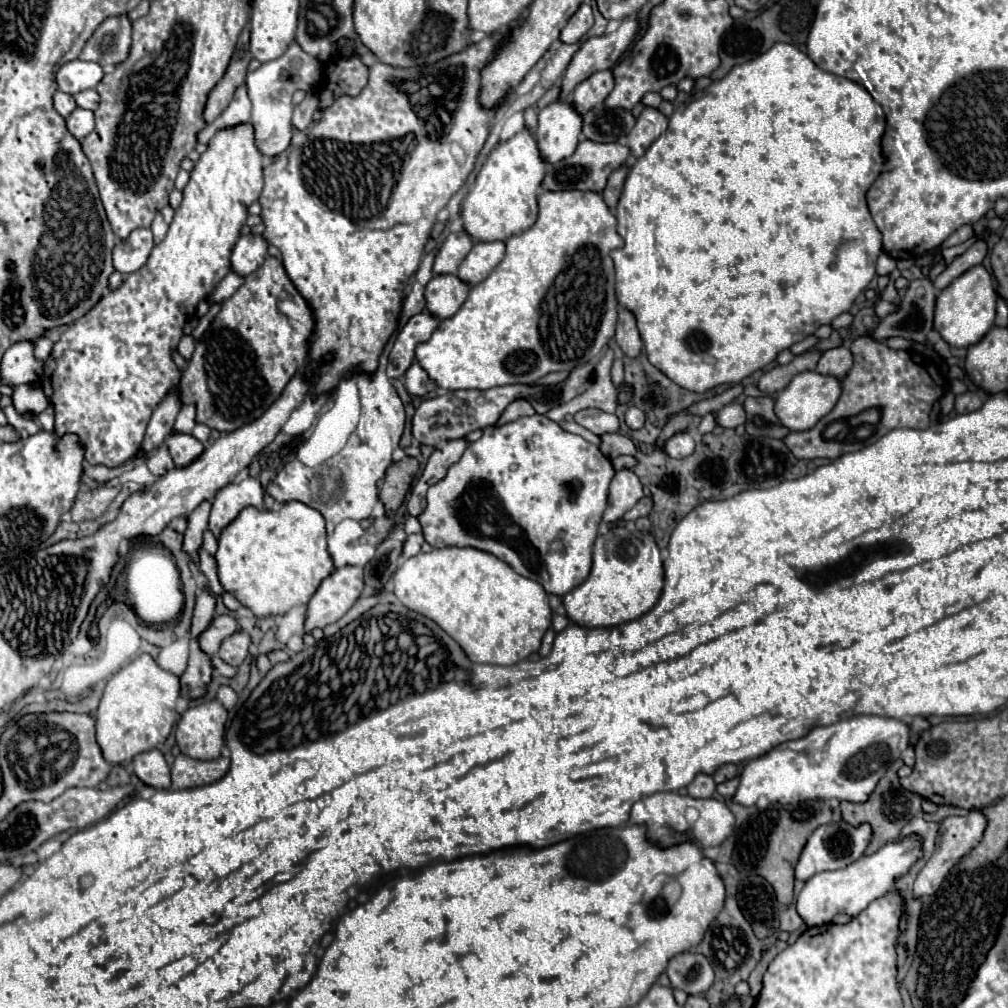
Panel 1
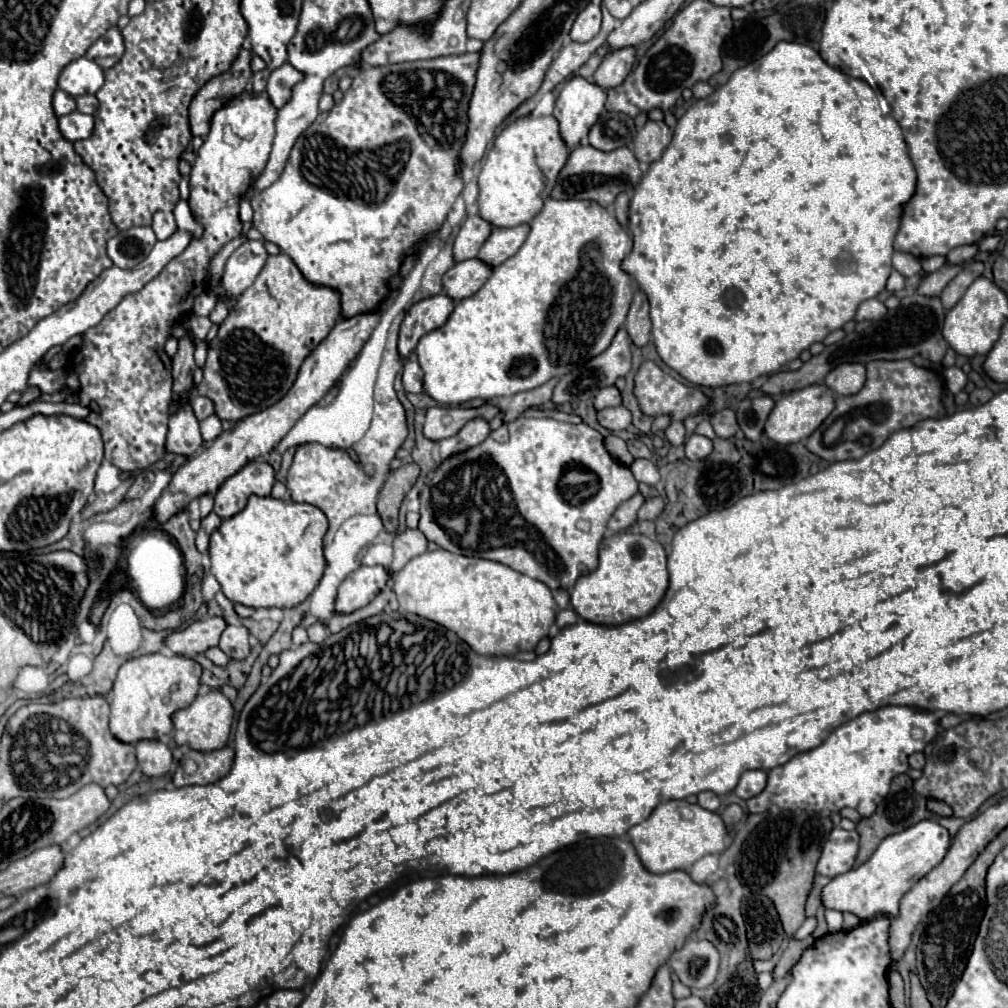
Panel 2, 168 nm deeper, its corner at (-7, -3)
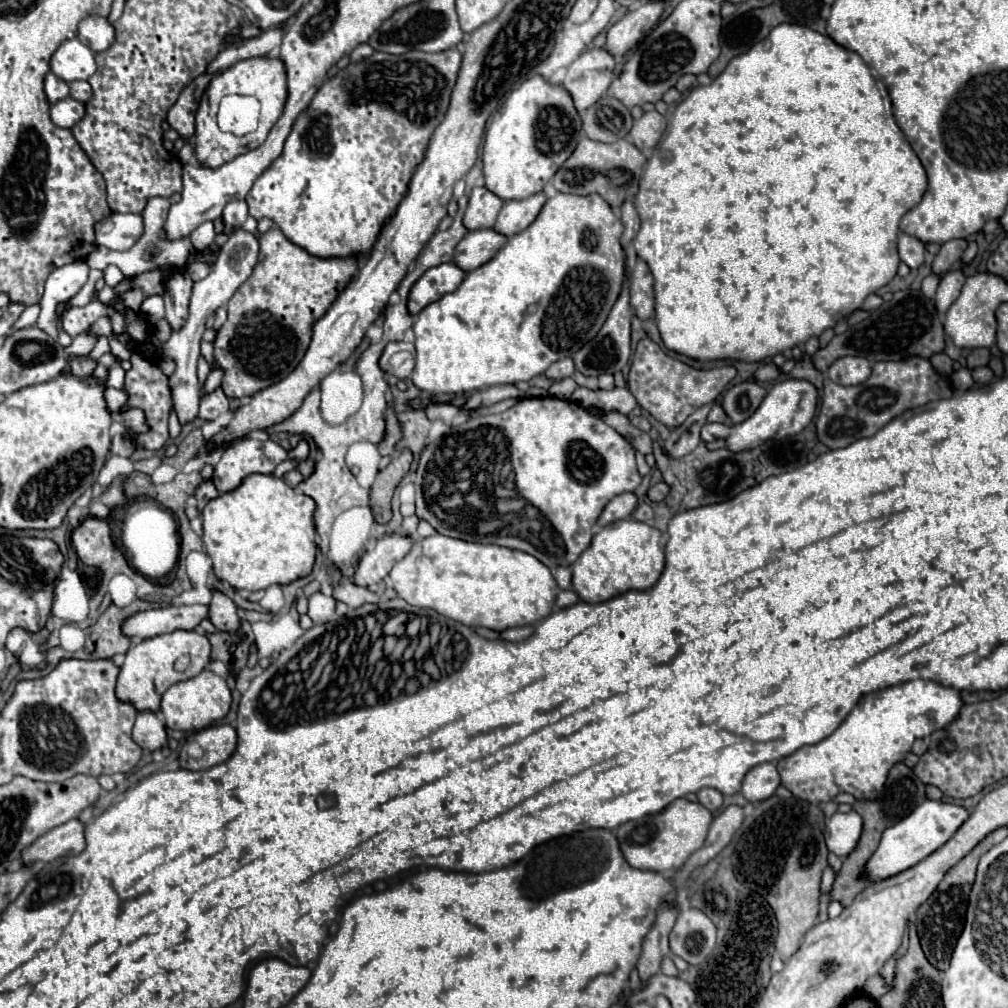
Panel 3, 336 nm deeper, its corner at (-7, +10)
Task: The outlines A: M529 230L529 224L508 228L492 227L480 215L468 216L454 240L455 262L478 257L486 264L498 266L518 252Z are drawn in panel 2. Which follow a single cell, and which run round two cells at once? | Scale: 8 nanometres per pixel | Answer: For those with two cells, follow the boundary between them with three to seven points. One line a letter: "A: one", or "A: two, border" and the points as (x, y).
A: two, border (493, 227), (479, 248), (477, 256)

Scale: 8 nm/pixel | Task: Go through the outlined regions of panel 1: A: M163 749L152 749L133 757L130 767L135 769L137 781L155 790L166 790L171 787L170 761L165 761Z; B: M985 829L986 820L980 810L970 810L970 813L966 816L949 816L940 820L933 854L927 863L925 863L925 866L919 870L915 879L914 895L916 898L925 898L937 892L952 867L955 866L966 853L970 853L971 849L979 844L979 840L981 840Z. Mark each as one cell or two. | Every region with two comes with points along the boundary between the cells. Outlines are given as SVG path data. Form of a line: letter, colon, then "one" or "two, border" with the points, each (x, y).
A: one
B: one

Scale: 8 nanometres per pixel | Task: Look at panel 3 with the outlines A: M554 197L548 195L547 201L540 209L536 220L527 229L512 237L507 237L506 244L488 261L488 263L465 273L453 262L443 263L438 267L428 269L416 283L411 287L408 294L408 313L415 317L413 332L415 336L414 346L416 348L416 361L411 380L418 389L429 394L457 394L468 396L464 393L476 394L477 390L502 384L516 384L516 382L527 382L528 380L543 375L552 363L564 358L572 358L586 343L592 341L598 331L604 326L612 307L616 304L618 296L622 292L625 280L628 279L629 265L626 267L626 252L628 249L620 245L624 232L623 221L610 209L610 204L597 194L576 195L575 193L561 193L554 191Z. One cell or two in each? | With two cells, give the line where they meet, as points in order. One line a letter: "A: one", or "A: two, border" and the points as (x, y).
A: two, border (466, 273), (454, 290), (447, 292), (438, 300), (430, 302), (414, 316)

